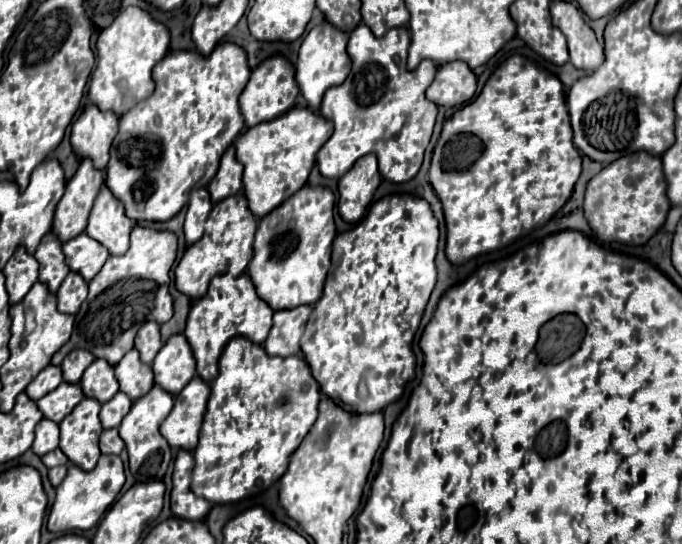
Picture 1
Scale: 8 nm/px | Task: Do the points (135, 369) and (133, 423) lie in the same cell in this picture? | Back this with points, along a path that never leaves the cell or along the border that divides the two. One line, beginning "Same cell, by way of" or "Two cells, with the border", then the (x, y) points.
Two cells, with the border (132, 402), (139, 399), (139, 397), (143, 397), (143, 395), (146, 395), (153, 388), (154, 384)

